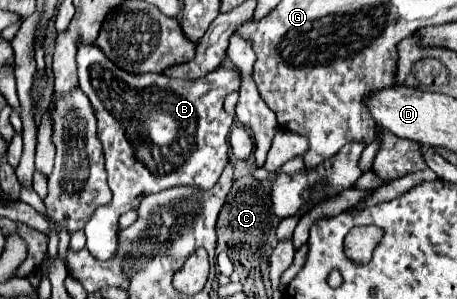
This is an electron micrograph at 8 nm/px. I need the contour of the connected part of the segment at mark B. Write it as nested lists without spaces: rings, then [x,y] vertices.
[[[92,44],[78,50],[78,78],[80,88],[90,98],[98,120],[98,138],[104,148],[108,186],[114,194],[112,202],[108,206],[100,206],[84,228],[88,238],[86,250],[90,250],[94,258],[106,262],[106,258],[114,258],[114,250],[118,250],[118,216],[138,208],[144,196],[174,186],[196,186],[200,190],[210,190],[218,182],[222,170],[230,162],[228,132],[232,126],[232,116],[224,112],[222,104],[230,92],[240,88],[240,74],[226,66],[220,66],[198,80],[178,80],[154,72],[130,74],[114,66],[114,62],[110,62],[102,50]]]

